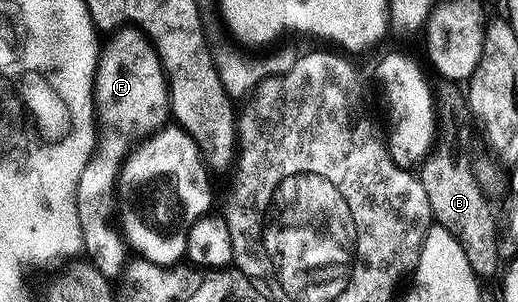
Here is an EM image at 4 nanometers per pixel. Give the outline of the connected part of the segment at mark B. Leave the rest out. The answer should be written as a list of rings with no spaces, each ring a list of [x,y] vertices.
[[[443,83],[440,84],[440,89],[438,86],[437,89],[437,107],[439,110],[439,117],[441,120],[441,140],[438,142],[437,148],[428,156],[425,164],[422,164],[417,171],[417,176],[419,178],[419,182],[421,183],[421,187],[425,187],[425,195],[429,195],[429,207],[431,208],[431,215],[432,218],[438,224],[443,225],[446,227],[447,230],[452,233],[452,235],[455,236],[457,239],[457,243],[461,243],[461,247],[465,251],[465,259],[469,259],[469,267],[473,267],[473,271],[475,272],[476,277],[480,279],[486,279],[486,277],[491,277],[500,272],[501,269],[501,261],[499,265],[499,229],[501,233],[501,225],[499,222],[499,225],[497,222],[495,222],[495,209],[493,206],[491,206],[491,201],[489,198],[487,198],[487,193],[485,190],[483,190],[483,185],[481,182],[479,182],[479,177],[477,174],[475,174],[475,165],[473,162],[471,162],[471,133],[473,137],[473,129],[472,129],[472,115],[471,110],[467,107],[467,95],[466,92],[458,84],[455,83]]]

